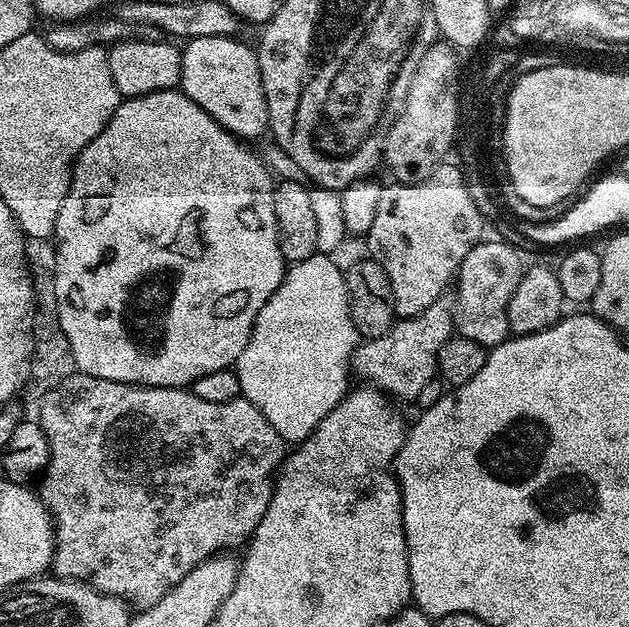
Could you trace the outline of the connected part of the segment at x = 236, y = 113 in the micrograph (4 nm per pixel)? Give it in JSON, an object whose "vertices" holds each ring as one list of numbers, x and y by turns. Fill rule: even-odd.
{"vertices":[[199,36,190,38,184,43,181,51,181,84,180,91,186,94,207,116,211,116,224,130,229,130,242,140,257,138,269,128,269,113,267,112,267,96,263,92,263,80,259,72,257,51,252,45,237,42,236,37]]}

